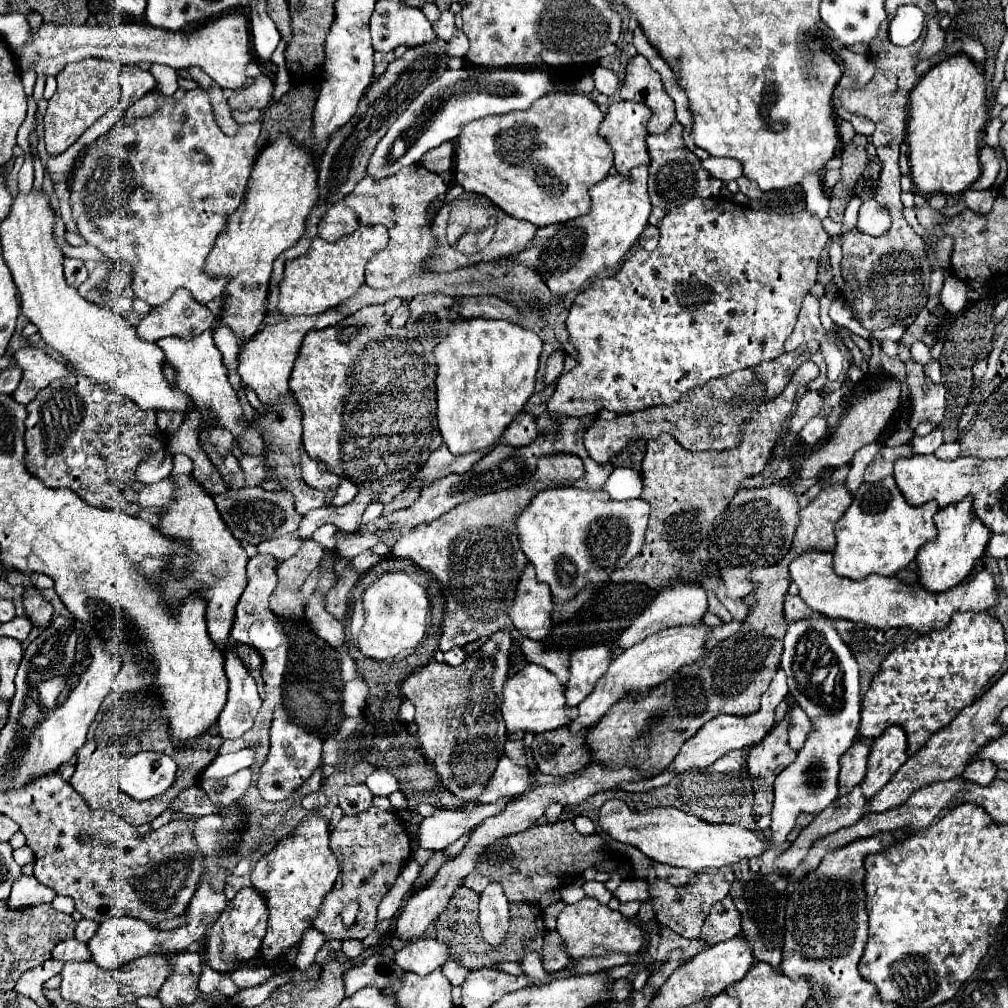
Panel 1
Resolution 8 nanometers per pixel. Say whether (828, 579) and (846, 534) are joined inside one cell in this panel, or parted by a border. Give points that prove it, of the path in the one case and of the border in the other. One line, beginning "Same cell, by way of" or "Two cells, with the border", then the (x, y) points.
Two cells, with the border (832, 552), (834, 555), (833, 569), (841, 577), (861, 580), (872, 574), (896, 576)

